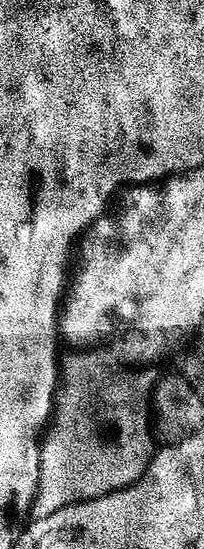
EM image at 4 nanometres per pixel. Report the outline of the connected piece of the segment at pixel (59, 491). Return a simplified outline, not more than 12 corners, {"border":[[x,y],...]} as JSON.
{"border":[[60,366],[28,515],[99,499],[151,456],[145,371]]}

